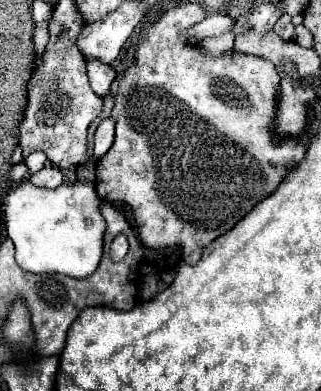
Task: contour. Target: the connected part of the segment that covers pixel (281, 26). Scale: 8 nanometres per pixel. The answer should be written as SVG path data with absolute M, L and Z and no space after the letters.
M282 16L282 18L276 22L274 32L276 32L282 40L292 40L292 34L294 34L294 24L290 22L290 16Z

